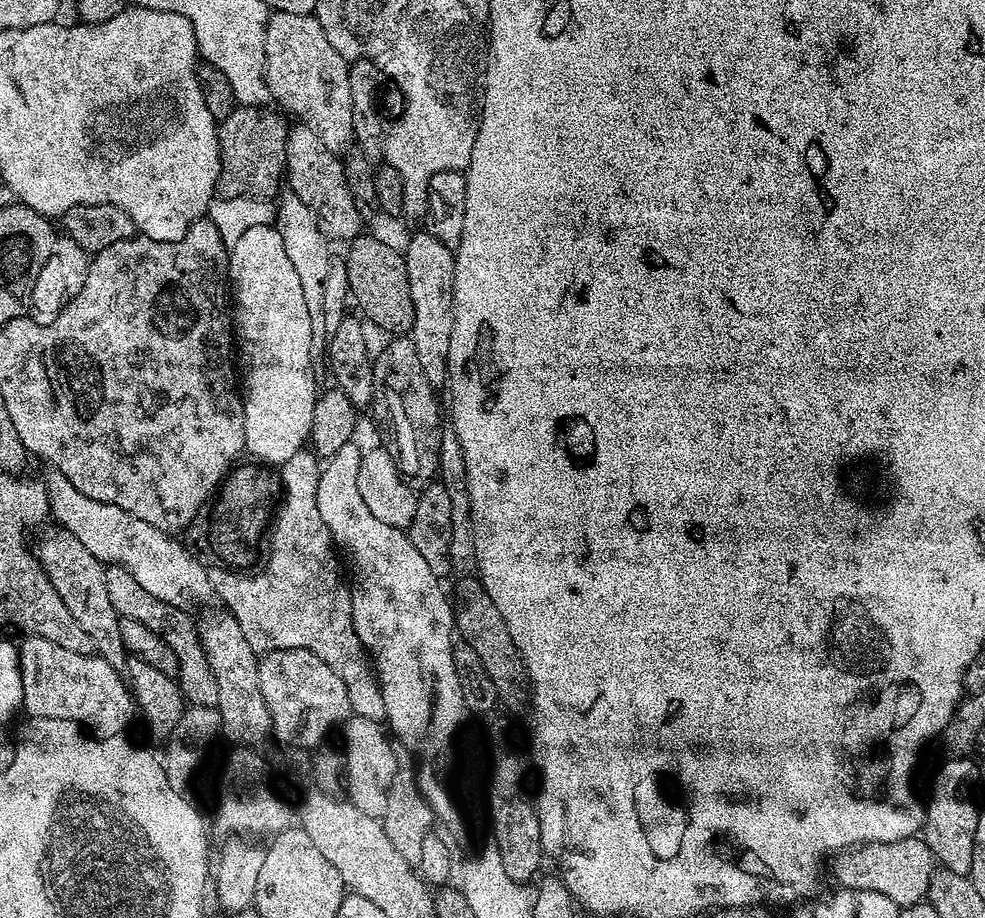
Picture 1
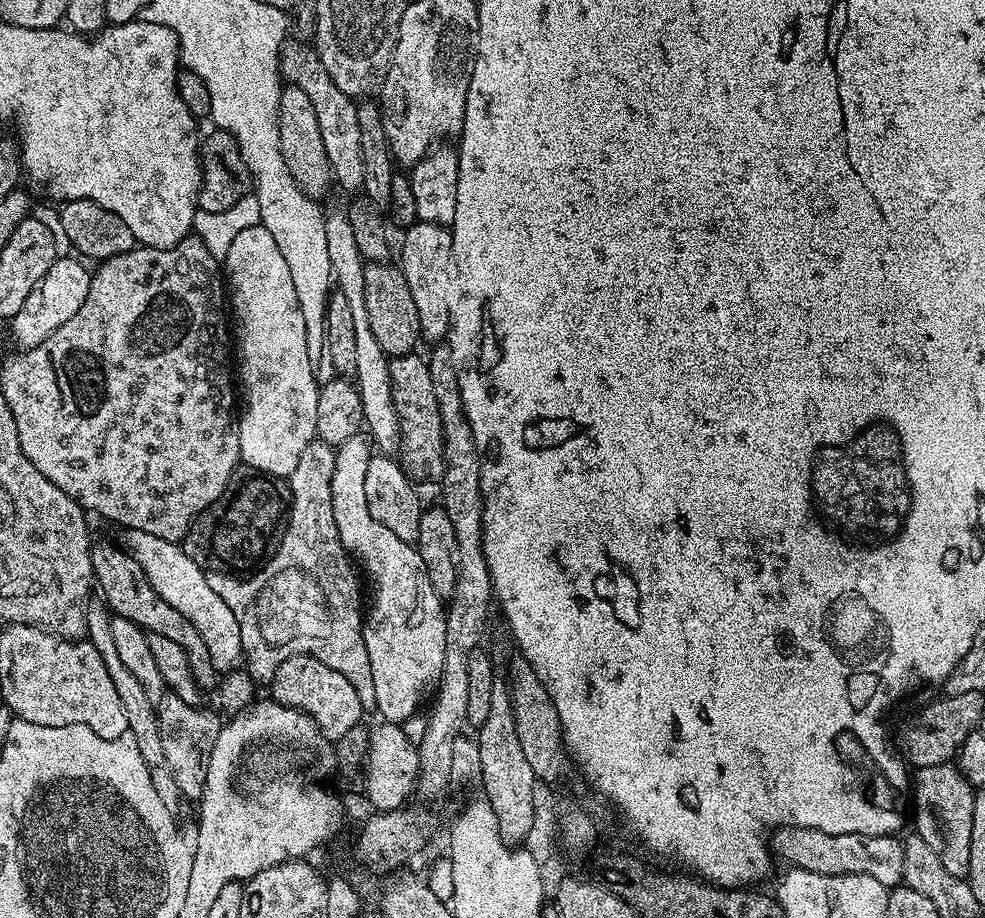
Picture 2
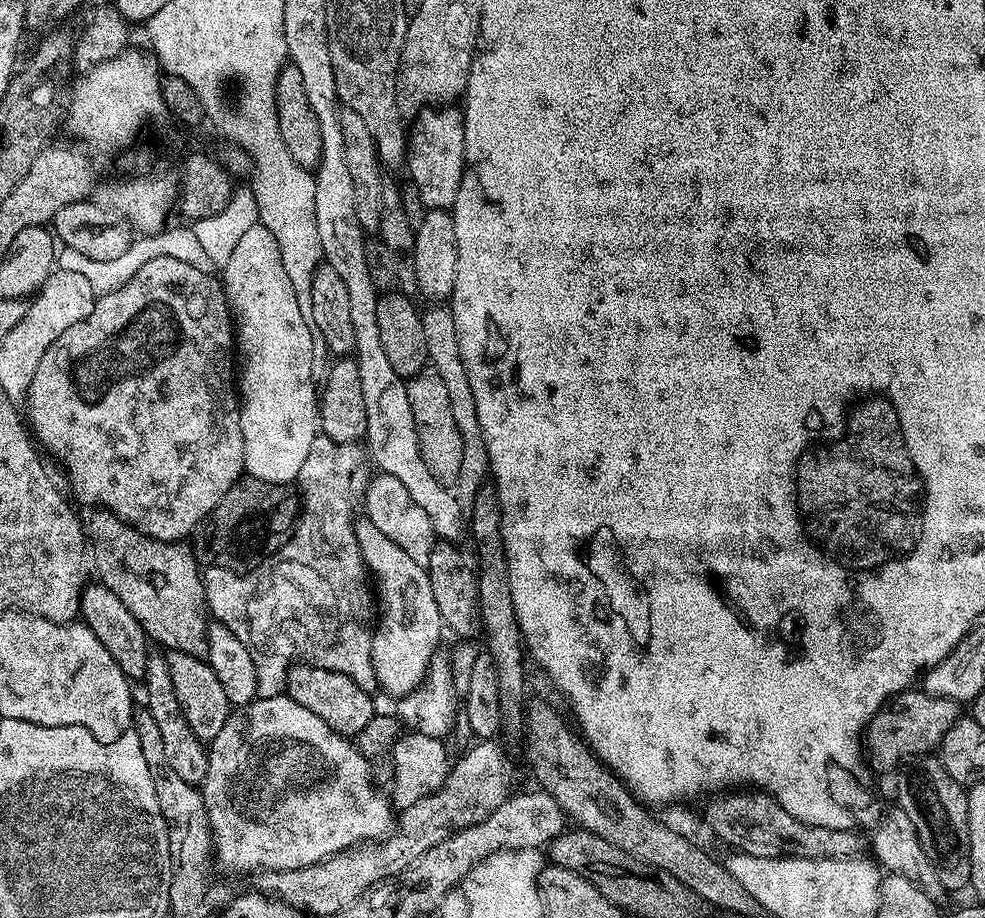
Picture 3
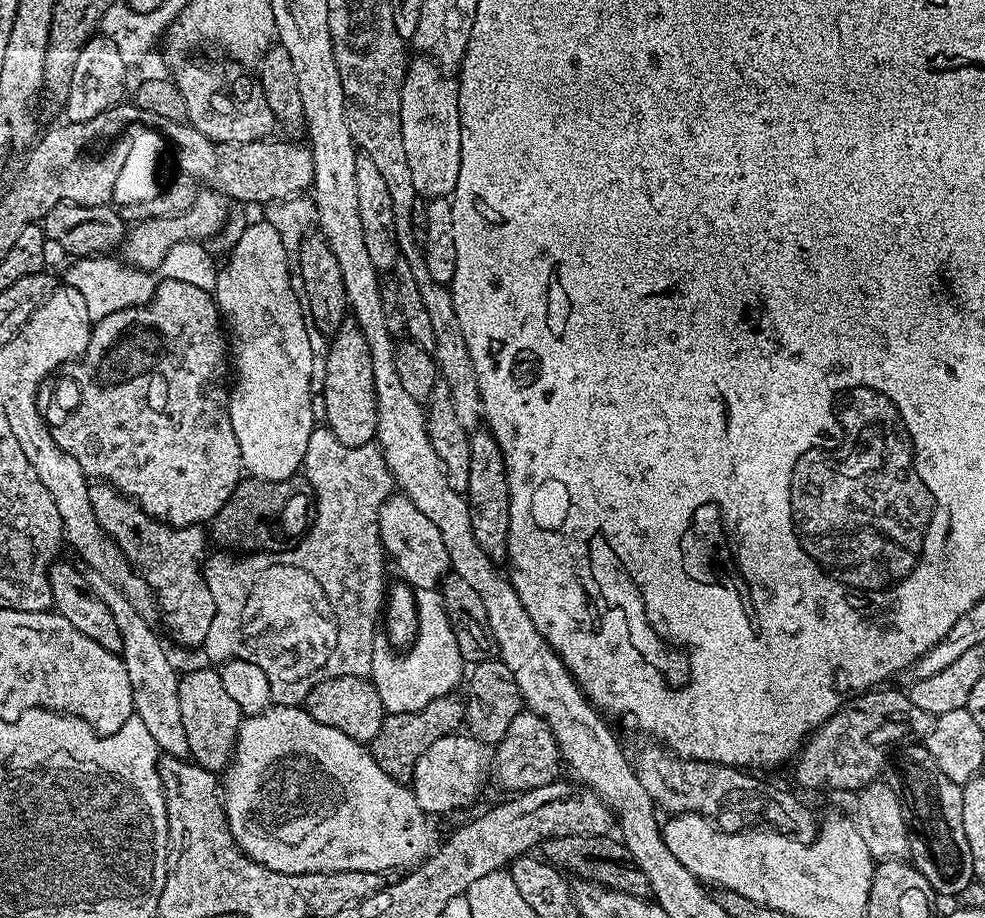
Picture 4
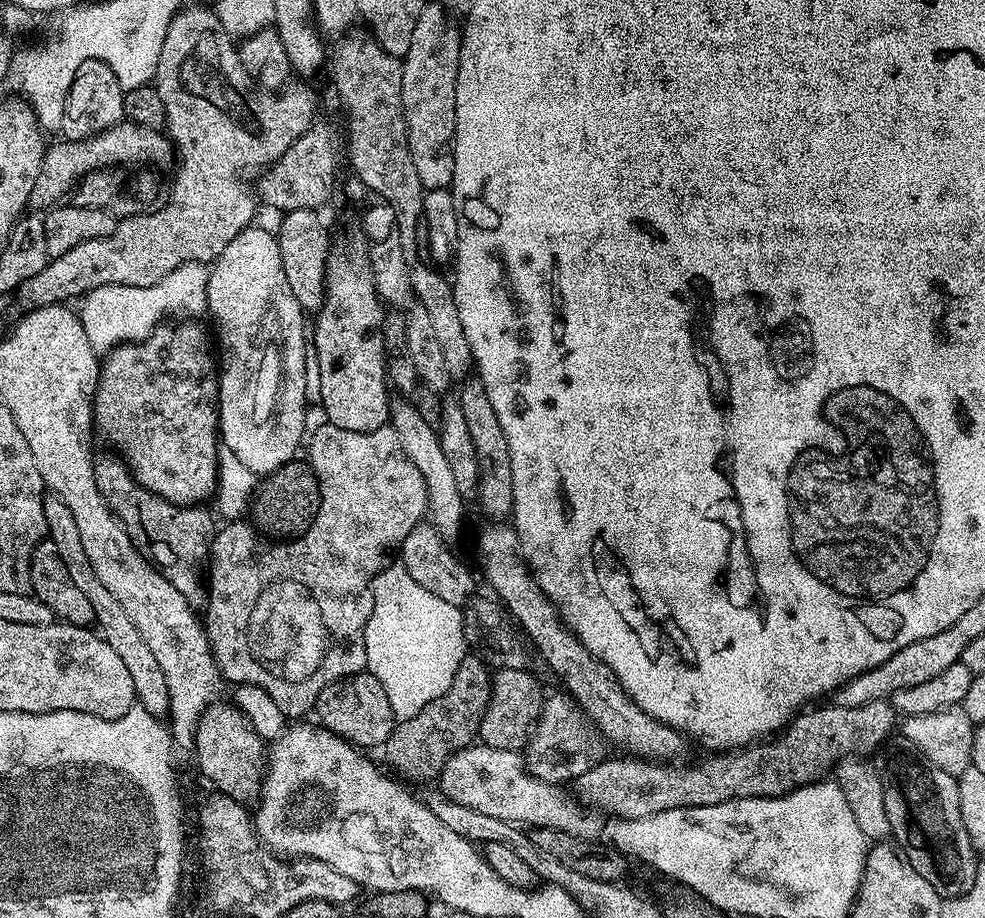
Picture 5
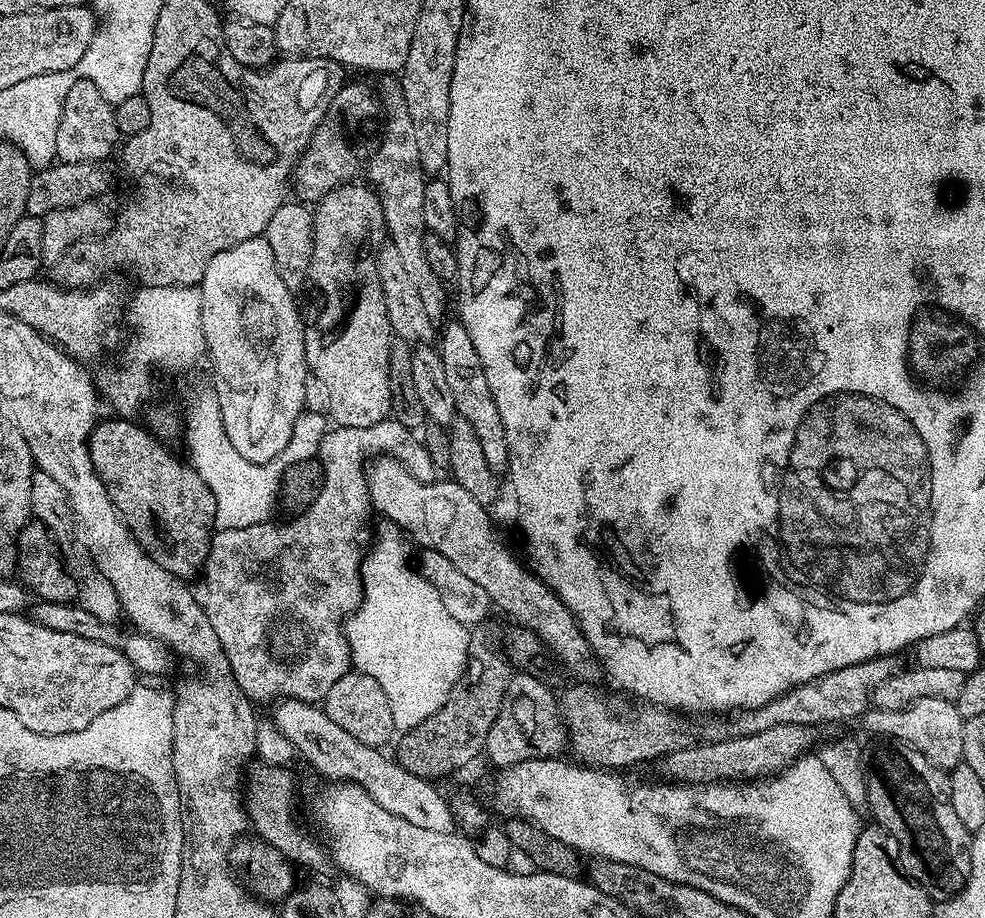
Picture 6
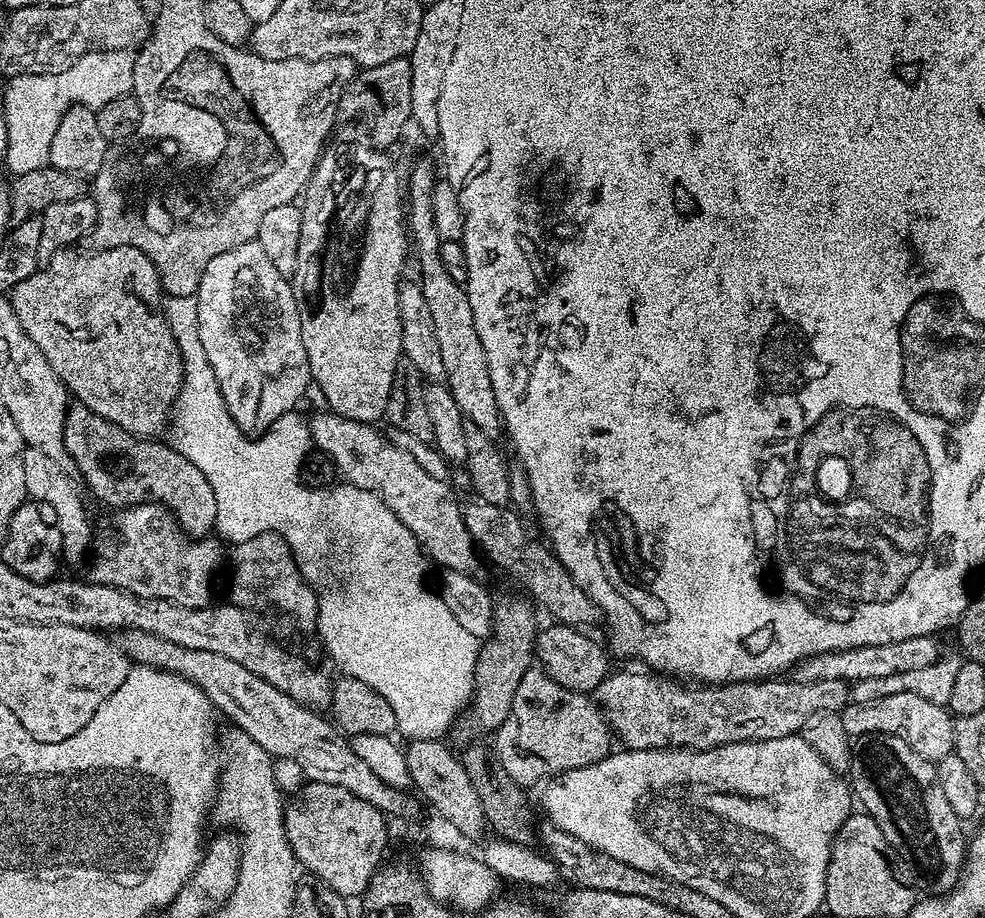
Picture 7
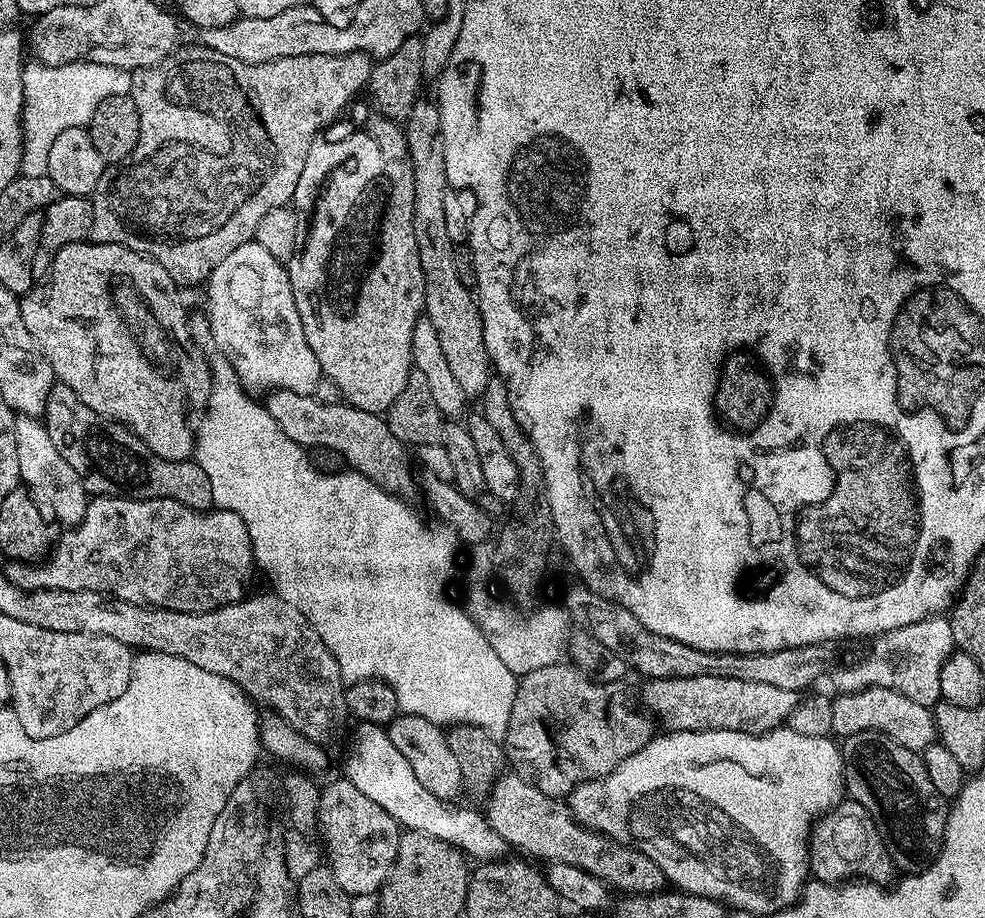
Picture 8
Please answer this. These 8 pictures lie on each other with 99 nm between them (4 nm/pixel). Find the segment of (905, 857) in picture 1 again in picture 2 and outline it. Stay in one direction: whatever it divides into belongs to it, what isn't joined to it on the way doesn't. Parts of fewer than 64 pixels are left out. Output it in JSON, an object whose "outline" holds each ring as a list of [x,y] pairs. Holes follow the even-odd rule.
{"outline":[[[778,828],[771,833],[770,848],[779,859],[781,856],[785,860],[785,865],[793,868],[827,876],[866,874],[891,890],[904,878],[904,845],[896,839],[895,835],[826,834],[813,828]]]}

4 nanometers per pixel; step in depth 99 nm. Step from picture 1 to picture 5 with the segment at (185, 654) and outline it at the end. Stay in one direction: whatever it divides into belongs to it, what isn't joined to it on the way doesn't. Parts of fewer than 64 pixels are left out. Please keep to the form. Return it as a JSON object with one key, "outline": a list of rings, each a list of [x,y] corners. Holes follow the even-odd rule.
{"outline":[[[97,455],[92,465],[94,482],[98,482],[98,494],[102,494],[109,510],[120,519],[121,526],[126,534],[130,534],[136,549],[168,579],[174,590],[188,599],[190,607],[203,609],[206,604],[206,584],[202,573],[214,539],[213,513],[208,513],[204,506],[171,504],[166,498],[141,486],[119,455],[111,455]]]}

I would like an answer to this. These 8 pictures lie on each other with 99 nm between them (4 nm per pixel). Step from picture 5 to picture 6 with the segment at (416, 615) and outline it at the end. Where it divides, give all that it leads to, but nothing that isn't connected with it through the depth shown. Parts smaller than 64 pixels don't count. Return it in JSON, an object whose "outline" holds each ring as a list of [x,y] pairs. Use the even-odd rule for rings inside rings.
{"outline":[[[384,522],[381,525],[381,534],[392,536],[392,552],[388,552],[388,544],[384,540],[371,545],[360,574],[360,581],[364,583],[364,596],[343,627],[352,655],[351,667],[374,678],[374,682],[382,686],[382,694],[386,694],[386,702],[390,702],[390,714],[394,714],[396,732],[403,734],[426,722],[426,718],[433,716],[446,702],[450,690],[468,667],[470,632],[465,624],[457,622],[447,612],[446,606],[442,606],[438,590],[434,590],[434,586],[430,586],[430,582],[426,582],[426,578],[414,567],[413,545],[409,537],[397,524]]]}

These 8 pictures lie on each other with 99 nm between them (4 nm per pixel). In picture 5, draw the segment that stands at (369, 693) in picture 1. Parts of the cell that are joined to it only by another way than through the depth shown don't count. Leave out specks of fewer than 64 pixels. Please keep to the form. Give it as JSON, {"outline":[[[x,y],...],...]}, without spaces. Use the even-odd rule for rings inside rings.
{"outline":[[[321,422],[313,432],[311,429],[306,440],[306,452],[307,448],[306,459],[312,465],[320,483],[320,505],[310,530],[306,530],[306,534],[302,534],[296,540],[271,542],[244,522],[229,523],[224,526],[228,528],[222,529],[221,532],[219,529],[215,533],[210,549],[210,563],[206,568],[206,611],[202,616],[202,623],[208,634],[208,644],[212,648],[212,656],[216,660],[221,677],[225,681],[230,680],[233,685],[254,684],[264,688],[266,694],[270,694],[270,698],[274,700],[274,706],[277,706],[286,718],[307,717],[304,715],[307,712],[309,715],[315,709],[318,694],[326,685],[334,683],[335,680],[348,679],[367,669],[364,627],[372,613],[372,583],[380,571],[388,567],[406,534],[410,534],[410,530],[416,528],[416,525],[425,519],[428,510],[428,491],[422,474],[418,474],[414,462],[406,458],[402,450],[402,442],[398,442],[398,434],[392,427],[355,432],[342,430],[342,426]],[[307,590],[312,595],[308,600],[305,597]]]}

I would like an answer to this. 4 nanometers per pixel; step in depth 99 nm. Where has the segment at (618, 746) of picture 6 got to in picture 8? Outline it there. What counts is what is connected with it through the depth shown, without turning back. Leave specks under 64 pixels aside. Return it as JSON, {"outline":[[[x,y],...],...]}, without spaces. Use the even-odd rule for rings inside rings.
{"outline":[[[662,678],[648,680],[645,685],[643,707],[659,723],[661,720],[669,732],[773,732],[787,722],[798,703],[794,690],[766,686],[766,682],[742,682],[738,678]]]}

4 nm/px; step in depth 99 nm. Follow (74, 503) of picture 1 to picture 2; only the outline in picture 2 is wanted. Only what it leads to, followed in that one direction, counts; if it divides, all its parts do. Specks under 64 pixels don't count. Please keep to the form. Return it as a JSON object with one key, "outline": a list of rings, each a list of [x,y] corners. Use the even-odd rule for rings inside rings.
{"outline":[[[133,528],[121,531],[118,543],[125,552],[142,566],[142,574],[154,586],[154,590],[186,622],[190,622],[202,634],[202,642],[206,642],[206,650],[210,650],[210,662],[214,662],[217,673],[227,674],[239,669],[242,664],[244,650],[242,646],[242,635],[239,633],[238,622],[234,618],[234,613],[222,602],[218,594],[214,594],[213,589],[207,582],[208,573],[194,562],[184,552],[183,547],[177,541],[157,538],[154,534],[146,534],[146,530],[134,530]]]}

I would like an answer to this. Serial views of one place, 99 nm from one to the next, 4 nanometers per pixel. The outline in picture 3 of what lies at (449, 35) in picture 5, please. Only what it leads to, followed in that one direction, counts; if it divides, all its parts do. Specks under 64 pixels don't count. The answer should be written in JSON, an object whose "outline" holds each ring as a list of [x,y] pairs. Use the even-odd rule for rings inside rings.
{"outline":[[[425,106],[415,113],[410,124],[408,154],[406,157],[407,179],[418,186],[425,209],[451,209],[464,173],[464,113],[459,107]]]}

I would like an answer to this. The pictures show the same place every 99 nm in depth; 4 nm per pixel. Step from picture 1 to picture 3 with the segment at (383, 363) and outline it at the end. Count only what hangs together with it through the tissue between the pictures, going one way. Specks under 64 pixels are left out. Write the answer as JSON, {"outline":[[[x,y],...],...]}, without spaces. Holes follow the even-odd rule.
{"outline":[[[430,366],[411,377],[407,385],[410,411],[414,414],[414,426],[418,430],[418,450],[422,450],[422,462],[426,462],[430,474],[434,474],[438,482],[455,485],[458,469],[462,466],[462,434],[458,434],[454,413],[450,410],[446,385],[438,375],[438,370]]]}

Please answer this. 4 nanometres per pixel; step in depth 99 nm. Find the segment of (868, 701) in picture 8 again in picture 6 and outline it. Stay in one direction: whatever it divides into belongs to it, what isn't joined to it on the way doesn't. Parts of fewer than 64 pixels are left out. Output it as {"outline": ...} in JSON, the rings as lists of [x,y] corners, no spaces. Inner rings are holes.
{"outline":[[[924,698],[914,702],[909,708],[903,710],[878,710],[872,708],[864,713],[862,725],[876,738],[900,740],[909,744],[918,754],[926,758],[935,768],[951,770],[963,761],[962,730],[964,729],[962,714],[958,714],[955,703],[951,700],[938,698]]]}

